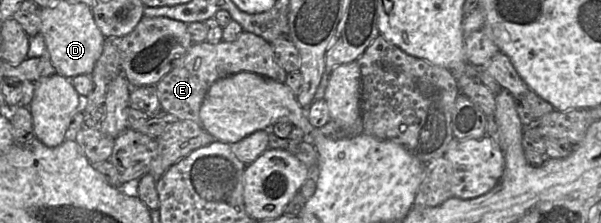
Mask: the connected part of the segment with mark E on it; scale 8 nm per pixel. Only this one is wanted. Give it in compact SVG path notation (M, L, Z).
M243 31L232 42L222 40L217 44L206 41L193 43L174 63L170 72L155 85L162 111L180 121L193 121L201 125L200 108L211 85L239 72L252 72L282 83L288 74L277 62L271 44L251 32Z

